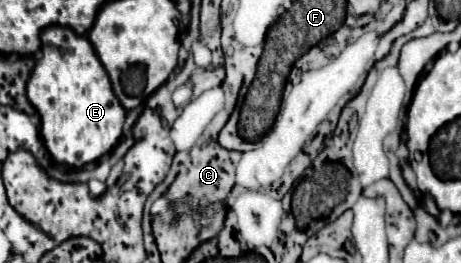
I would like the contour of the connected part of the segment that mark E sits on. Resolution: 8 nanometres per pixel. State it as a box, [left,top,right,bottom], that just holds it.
[27,25,127,169]

